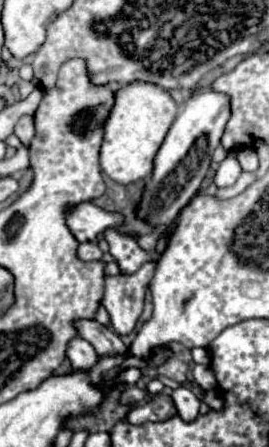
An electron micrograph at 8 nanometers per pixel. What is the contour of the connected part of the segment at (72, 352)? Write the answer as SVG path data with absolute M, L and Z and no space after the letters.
M77 337L69 343L67 347L67 357L71 361L73 371L89 371L91 367L95 367L99 363L99 355L95 353L93 345L87 343L85 339Z

